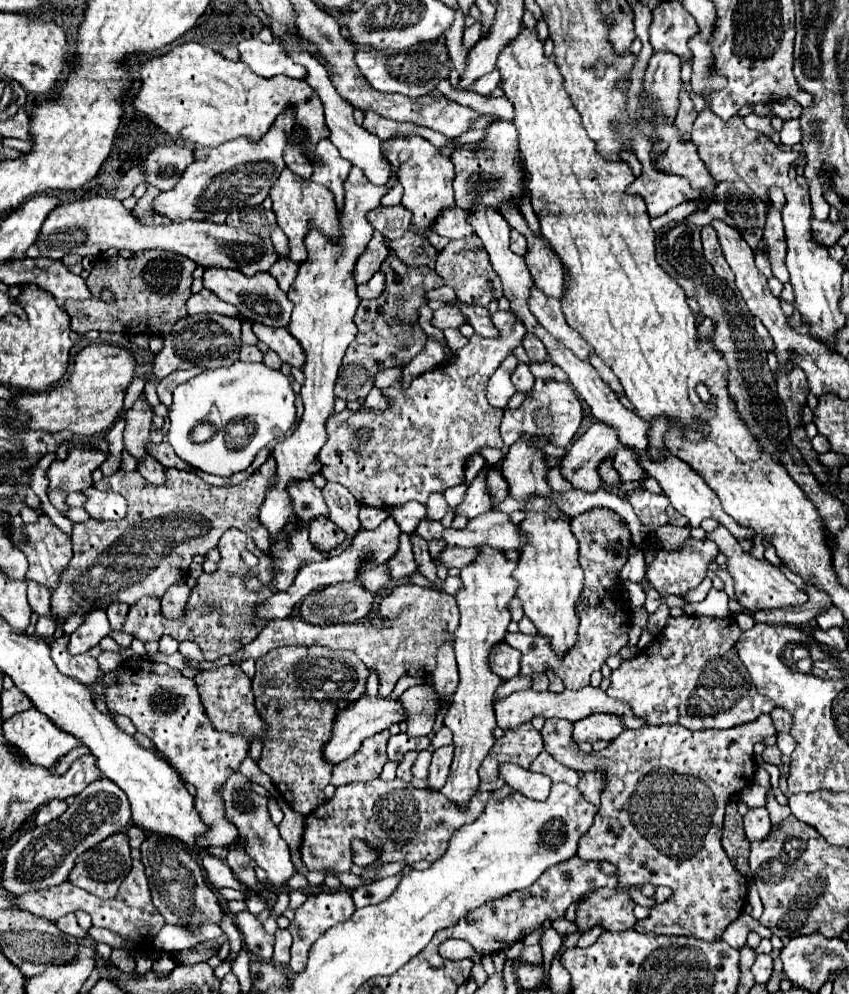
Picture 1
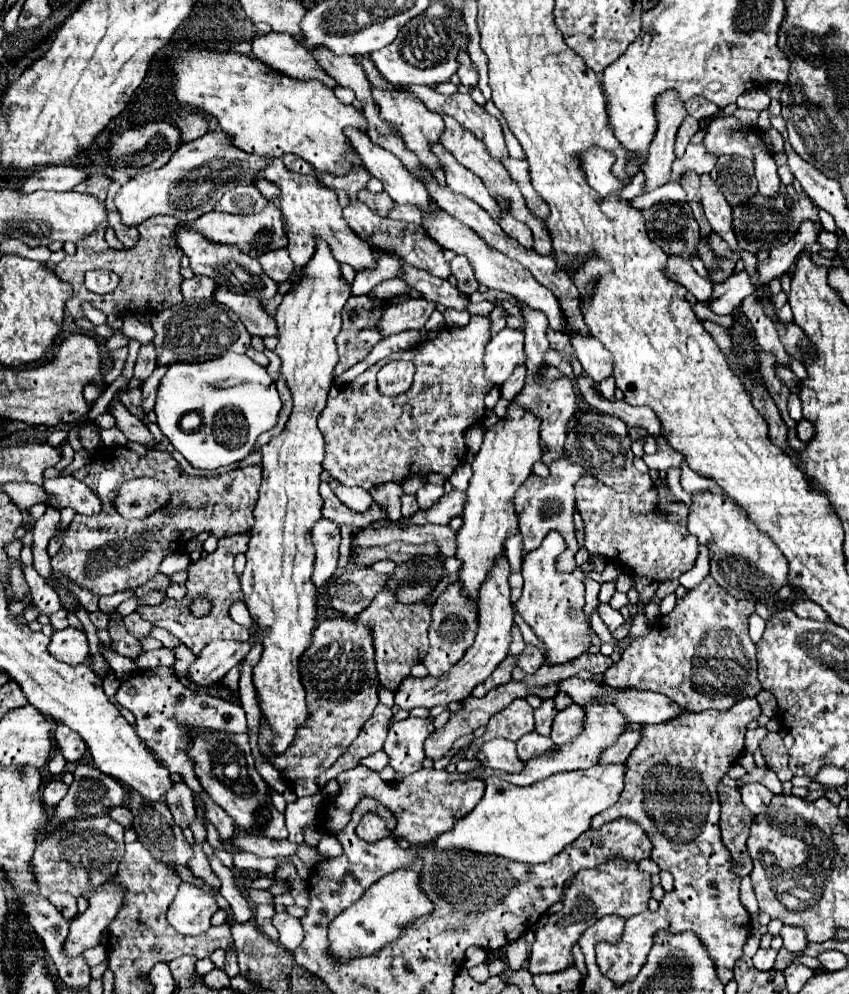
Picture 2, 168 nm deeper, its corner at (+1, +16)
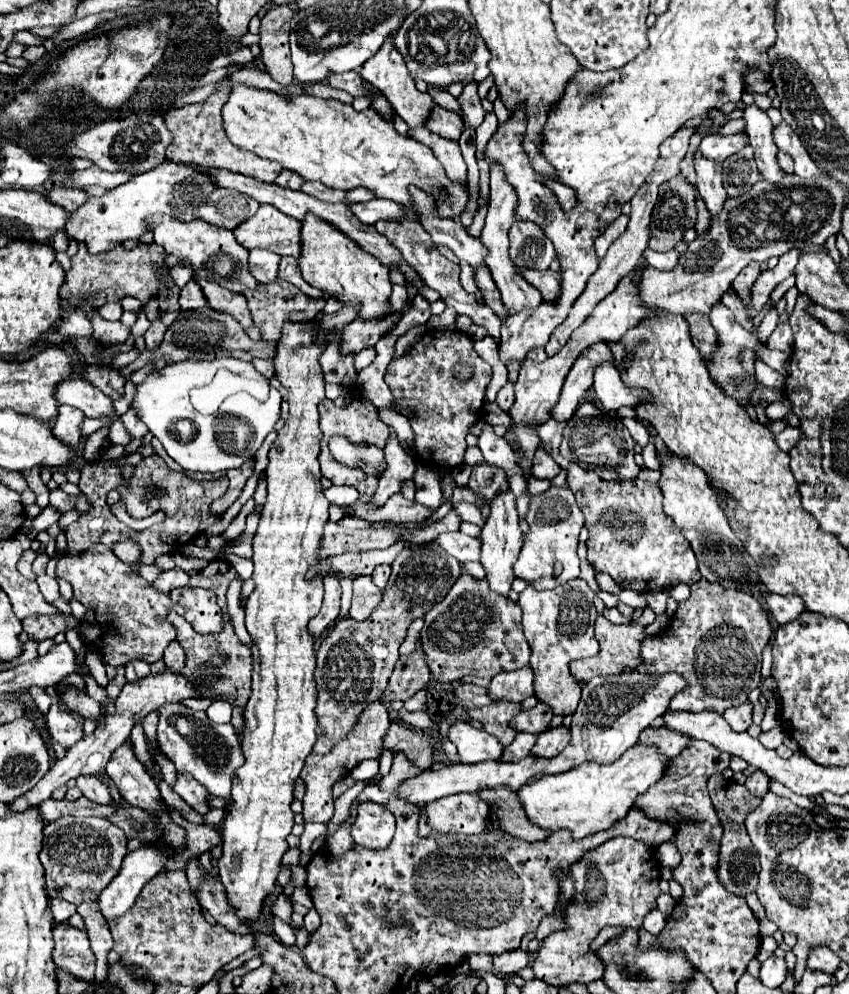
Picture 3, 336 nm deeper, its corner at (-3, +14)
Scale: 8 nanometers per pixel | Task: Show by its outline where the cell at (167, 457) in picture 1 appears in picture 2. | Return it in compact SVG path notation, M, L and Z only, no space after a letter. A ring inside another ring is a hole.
M112 402L108 406L108 414L114 416L116 428L120 428L130 442L140 442L140 444L156 446L156 442L154 442L150 430L146 428L146 424L140 418L136 418L132 412L128 412L128 408L124 404Z

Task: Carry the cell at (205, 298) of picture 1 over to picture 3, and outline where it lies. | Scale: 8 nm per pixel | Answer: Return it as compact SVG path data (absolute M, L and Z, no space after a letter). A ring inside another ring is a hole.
M190 280L182 290L180 290L180 306L184 310L196 310L206 306L206 296L202 292L202 288L198 286L196 280Z

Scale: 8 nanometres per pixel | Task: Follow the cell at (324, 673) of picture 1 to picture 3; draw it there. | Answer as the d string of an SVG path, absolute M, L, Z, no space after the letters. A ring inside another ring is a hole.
M414 544L398 554L398 558L392 564L392 576L388 580L388 586L384 588L384 598L380 606L374 610L374 616L370 616L364 622L358 622L354 618L340 618L330 630L328 636L320 642L316 650L316 716L318 716L318 742L314 744L314 754L328 754L340 740L348 736L348 732L356 726L360 714L366 710L366 706L374 704L382 698L388 678L394 670L394 664L398 660L398 648L406 638L406 630L412 624L412 620L424 616L434 604L442 602L442 598L448 594L448 590L454 586L458 576L462 574L462 566L456 558L450 558L438 544Z

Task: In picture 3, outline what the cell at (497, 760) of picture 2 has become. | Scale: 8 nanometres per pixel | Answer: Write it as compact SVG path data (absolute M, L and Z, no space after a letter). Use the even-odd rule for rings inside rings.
M458 720L448 738L456 744L462 764L478 764L486 760L500 760L504 746L484 730L472 728L468 722Z

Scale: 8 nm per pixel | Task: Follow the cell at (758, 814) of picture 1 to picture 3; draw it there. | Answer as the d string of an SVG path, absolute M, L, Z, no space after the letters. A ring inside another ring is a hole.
M758 770L758 772L754 772L752 776L746 778L746 784L744 784L744 786L746 786L754 796L764 798L766 792L768 792L768 778L766 778L766 774L762 774L762 772Z

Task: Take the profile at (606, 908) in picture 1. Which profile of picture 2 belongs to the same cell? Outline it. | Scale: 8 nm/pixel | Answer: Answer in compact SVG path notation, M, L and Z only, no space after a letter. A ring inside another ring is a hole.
M614 858L592 870L578 872L564 892L562 910L552 914L548 922L536 930L536 940L528 956L530 974L554 974L574 966L572 946L578 942L582 932L586 932L586 928L594 924L594 920L608 914L616 914L622 918L636 916L648 908L650 896L652 896L650 874L638 870L638 862Z

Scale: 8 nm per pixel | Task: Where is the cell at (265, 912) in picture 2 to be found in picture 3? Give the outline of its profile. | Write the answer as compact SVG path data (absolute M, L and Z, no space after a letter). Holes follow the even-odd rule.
M272 916L272 928L274 928L276 938L282 944L286 944L286 946L292 946L294 944L294 930L292 930L292 926L288 922L280 920L278 916Z

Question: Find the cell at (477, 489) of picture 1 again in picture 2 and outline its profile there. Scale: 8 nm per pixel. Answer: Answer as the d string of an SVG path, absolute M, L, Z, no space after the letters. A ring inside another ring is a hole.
M450 490L430 510L418 510L410 518L400 518L400 524L448 524L454 516L462 516L466 494Z

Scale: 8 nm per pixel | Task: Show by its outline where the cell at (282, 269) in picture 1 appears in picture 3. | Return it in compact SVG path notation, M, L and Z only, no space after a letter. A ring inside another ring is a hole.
M250 250L250 272L254 274L254 278L262 284L270 284L278 278L278 266L280 266L280 258L274 252L266 252L266 250Z

